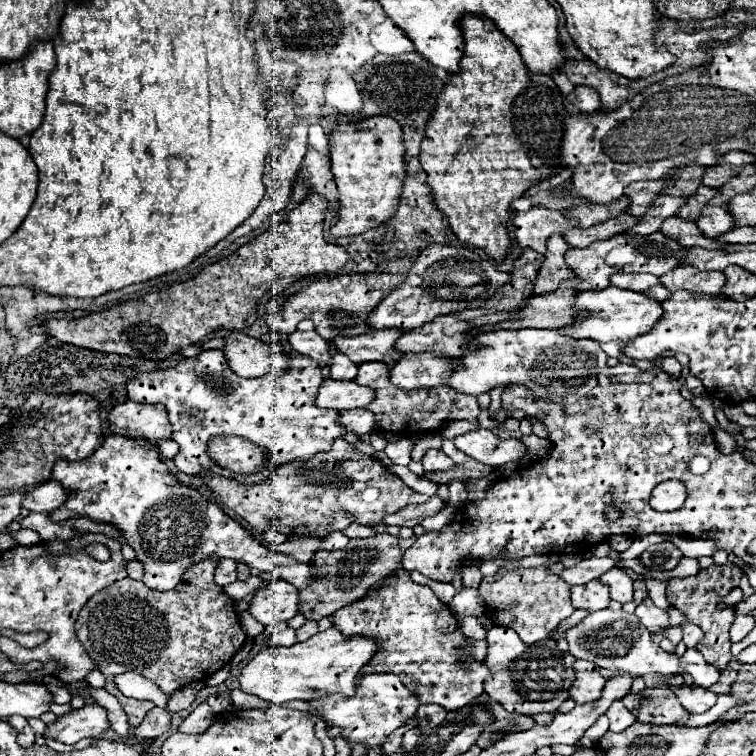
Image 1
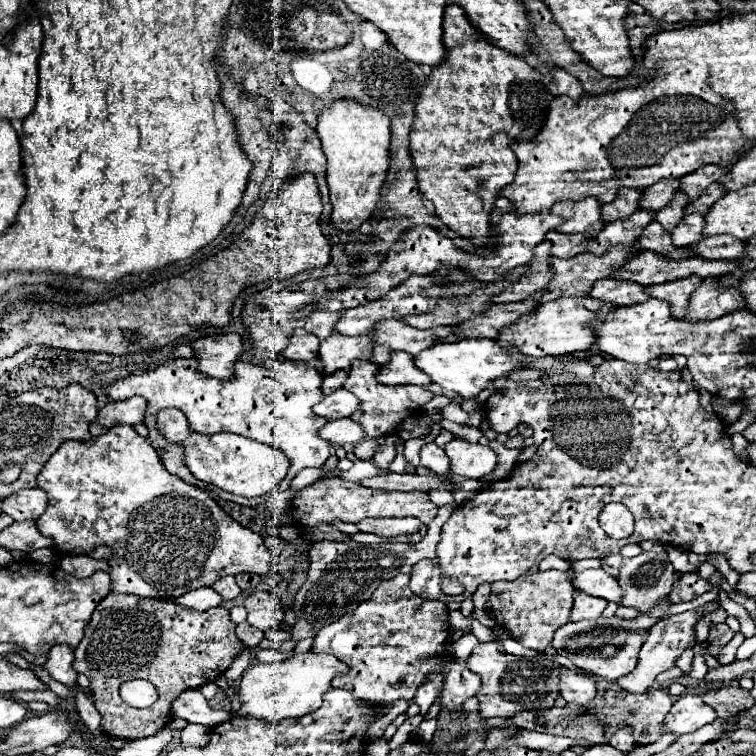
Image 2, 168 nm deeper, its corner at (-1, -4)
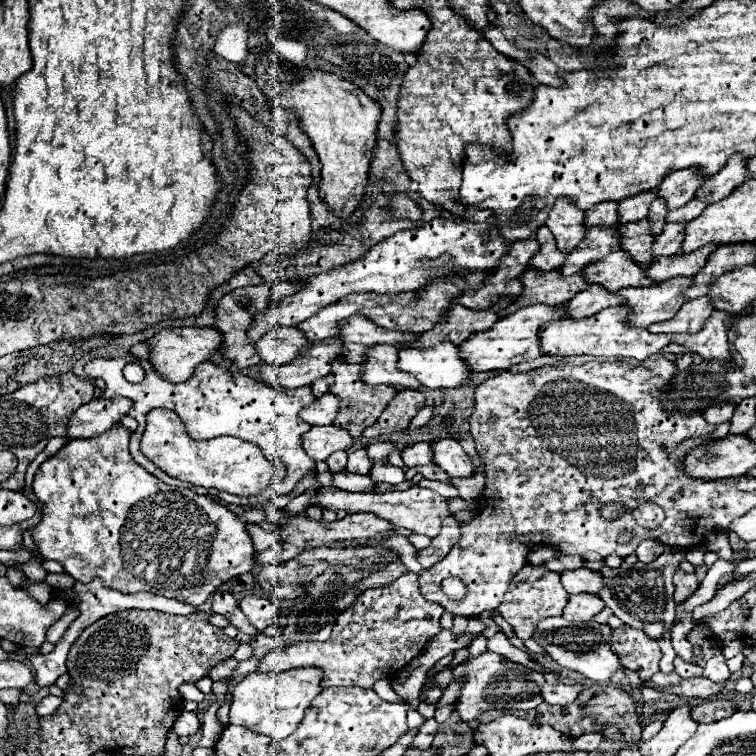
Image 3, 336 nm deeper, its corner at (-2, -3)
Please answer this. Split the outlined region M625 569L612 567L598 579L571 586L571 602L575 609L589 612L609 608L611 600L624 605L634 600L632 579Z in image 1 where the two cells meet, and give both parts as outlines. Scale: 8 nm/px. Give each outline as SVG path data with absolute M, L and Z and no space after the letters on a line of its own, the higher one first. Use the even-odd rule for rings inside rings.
M612 567L612 569L599 577L602 583L609 585L611 600L622 605L634 600L633 581L626 575L627 573L624 570L618 567Z
M600 578L571 586L572 606L577 610L585 609L589 612L598 612L598 610L609 608L610 601L610 587L602 583Z

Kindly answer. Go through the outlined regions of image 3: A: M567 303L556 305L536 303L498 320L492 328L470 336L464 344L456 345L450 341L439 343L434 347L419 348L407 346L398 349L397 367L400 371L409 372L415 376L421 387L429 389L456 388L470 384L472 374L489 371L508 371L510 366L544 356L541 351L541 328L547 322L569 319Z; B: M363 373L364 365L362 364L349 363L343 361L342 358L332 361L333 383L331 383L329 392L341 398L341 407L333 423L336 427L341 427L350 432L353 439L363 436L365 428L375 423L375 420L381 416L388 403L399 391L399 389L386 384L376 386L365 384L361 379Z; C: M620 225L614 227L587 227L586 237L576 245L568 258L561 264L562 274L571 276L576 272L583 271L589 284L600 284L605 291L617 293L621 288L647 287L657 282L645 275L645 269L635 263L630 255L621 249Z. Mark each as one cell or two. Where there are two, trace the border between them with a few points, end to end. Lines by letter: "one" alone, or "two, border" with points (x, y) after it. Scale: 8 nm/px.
A: two, border (459, 345), (459, 355), (473, 371)
B: one
C: two, border (620, 249), (611, 251), (604, 257), (589, 263), (583, 270)

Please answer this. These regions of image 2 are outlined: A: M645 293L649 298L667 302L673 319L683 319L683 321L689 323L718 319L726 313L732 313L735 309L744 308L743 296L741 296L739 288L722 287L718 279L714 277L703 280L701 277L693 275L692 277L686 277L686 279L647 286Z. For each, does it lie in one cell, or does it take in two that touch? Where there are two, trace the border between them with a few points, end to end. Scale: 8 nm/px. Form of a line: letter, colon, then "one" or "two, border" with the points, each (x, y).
A: two, border (703, 280), (690, 295), (682, 318)

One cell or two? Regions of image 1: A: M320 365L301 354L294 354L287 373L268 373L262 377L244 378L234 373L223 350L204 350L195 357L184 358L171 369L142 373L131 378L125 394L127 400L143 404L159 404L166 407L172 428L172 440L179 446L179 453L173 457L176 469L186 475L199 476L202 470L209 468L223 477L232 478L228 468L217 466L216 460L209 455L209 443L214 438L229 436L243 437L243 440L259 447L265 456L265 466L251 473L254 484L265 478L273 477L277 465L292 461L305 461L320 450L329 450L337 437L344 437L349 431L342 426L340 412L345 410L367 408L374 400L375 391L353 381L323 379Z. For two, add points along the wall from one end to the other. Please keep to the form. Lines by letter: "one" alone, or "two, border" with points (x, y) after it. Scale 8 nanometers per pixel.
A: two, border (323, 379), (319, 385), (315, 403), (320, 407), (335, 408), (339, 412)

